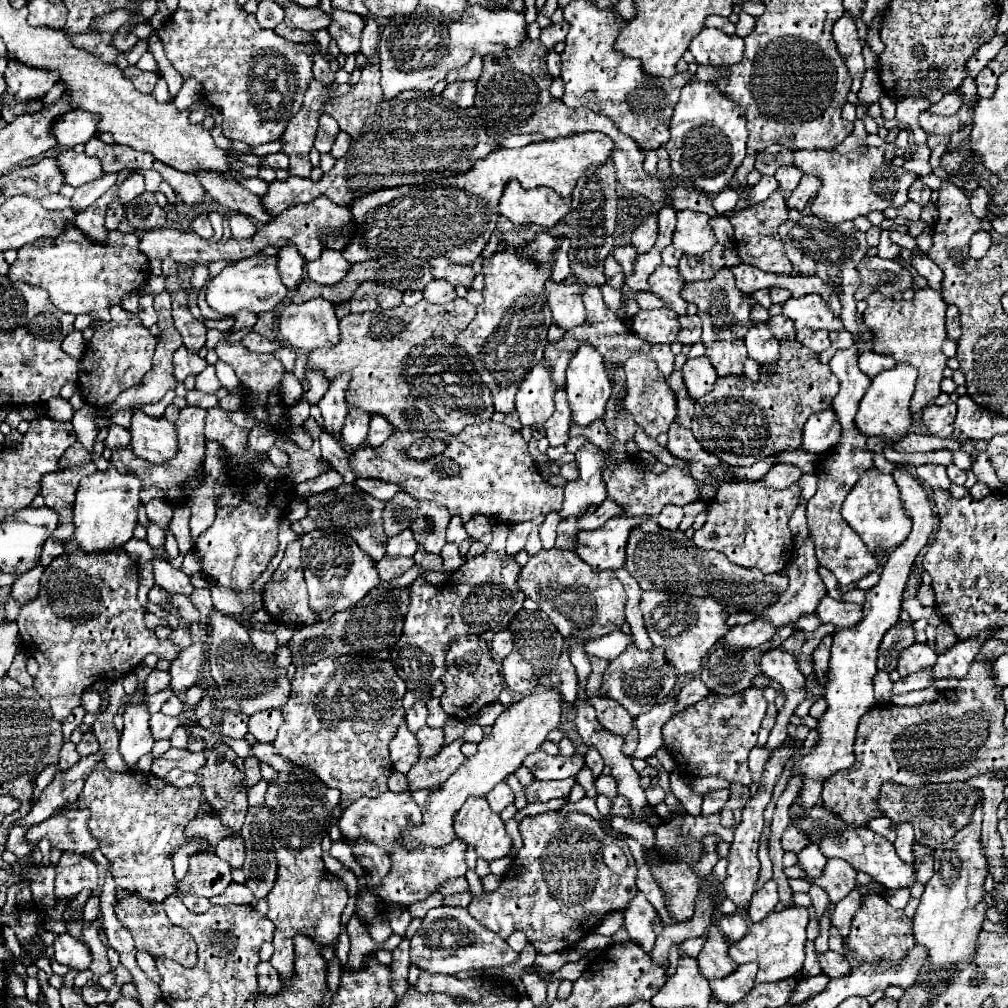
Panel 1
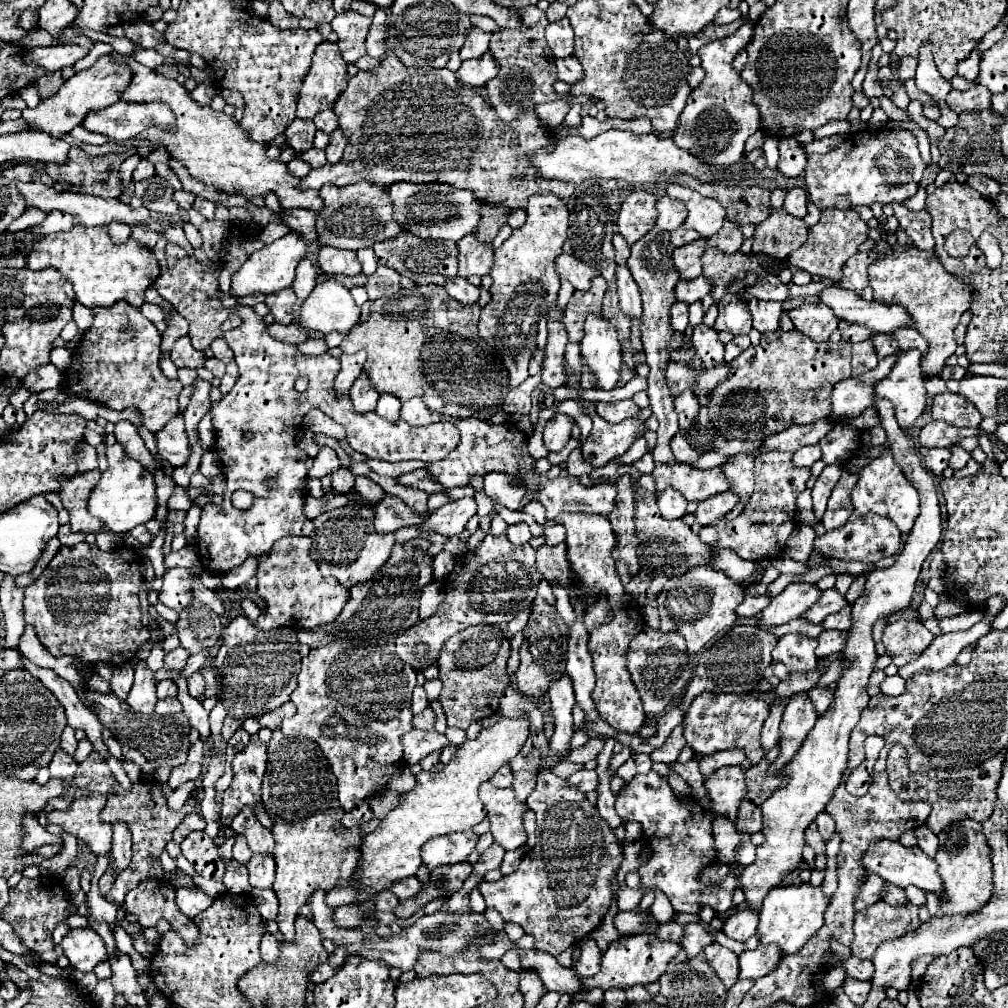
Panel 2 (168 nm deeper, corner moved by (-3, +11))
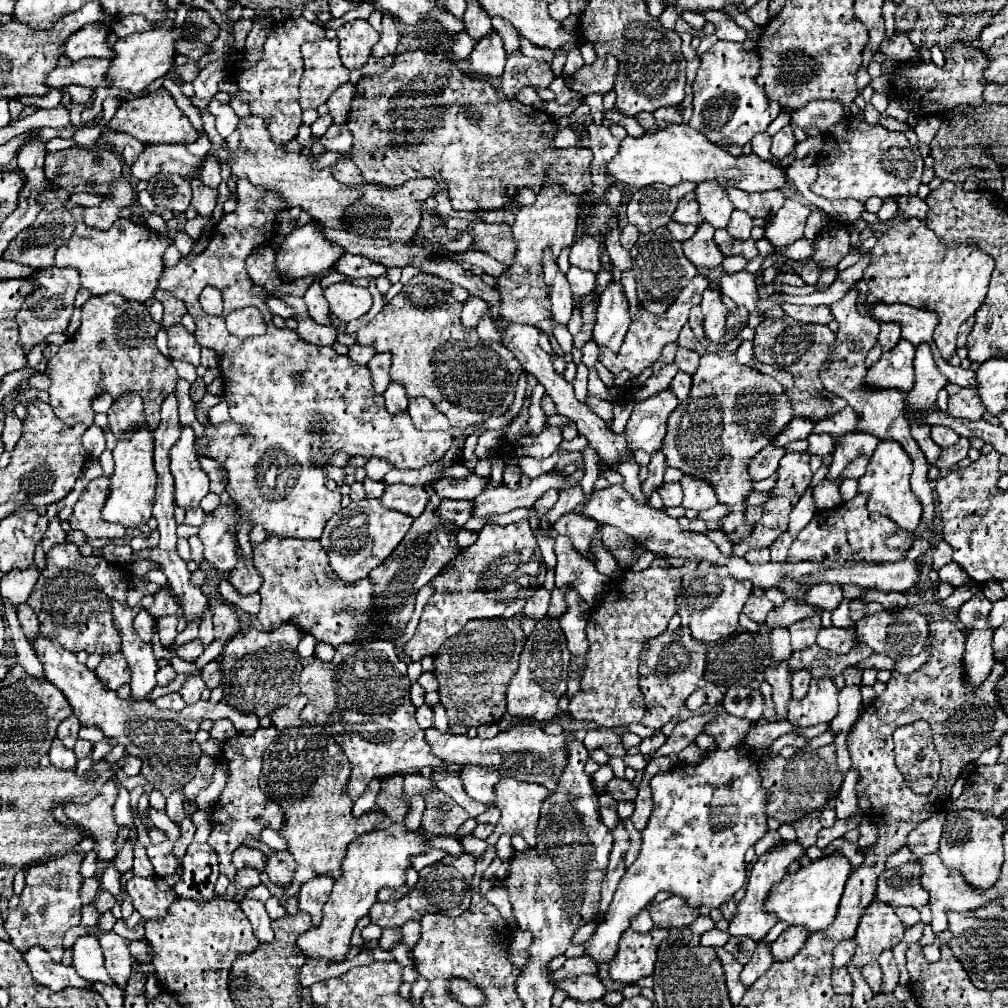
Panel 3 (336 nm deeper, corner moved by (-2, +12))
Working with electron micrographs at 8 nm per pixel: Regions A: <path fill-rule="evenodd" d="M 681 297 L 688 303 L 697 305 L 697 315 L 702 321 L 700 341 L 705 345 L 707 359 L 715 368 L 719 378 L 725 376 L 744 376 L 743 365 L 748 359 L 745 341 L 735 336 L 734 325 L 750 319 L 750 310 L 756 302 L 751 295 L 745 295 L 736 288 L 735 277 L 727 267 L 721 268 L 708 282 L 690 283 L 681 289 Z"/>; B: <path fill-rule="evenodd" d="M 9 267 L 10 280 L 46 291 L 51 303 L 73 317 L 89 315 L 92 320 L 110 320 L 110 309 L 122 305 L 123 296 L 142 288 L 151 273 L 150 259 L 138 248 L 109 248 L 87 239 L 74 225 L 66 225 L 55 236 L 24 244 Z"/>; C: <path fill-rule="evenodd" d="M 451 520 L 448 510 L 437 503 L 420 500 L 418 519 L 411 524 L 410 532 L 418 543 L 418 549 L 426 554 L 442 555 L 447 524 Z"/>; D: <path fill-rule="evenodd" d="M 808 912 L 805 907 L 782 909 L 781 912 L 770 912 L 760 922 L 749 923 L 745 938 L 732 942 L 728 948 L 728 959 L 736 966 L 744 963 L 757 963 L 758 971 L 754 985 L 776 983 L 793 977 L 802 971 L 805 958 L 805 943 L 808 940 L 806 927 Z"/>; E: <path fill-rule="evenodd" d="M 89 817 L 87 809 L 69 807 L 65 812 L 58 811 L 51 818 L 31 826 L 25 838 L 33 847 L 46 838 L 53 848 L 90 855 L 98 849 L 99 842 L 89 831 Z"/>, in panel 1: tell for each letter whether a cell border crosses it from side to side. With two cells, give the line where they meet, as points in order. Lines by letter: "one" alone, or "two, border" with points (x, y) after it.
A: one
B: one
C: one
D: one
E: one

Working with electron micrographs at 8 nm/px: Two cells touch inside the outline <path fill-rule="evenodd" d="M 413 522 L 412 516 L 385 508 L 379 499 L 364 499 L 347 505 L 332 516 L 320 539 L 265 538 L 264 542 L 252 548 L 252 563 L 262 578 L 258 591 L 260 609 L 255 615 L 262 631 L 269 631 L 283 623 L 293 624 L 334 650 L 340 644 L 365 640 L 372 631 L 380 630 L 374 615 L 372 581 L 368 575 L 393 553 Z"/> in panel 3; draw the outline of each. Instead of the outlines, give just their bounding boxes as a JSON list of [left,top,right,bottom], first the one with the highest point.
[[319,499,412,583],[252,536,380,650]]

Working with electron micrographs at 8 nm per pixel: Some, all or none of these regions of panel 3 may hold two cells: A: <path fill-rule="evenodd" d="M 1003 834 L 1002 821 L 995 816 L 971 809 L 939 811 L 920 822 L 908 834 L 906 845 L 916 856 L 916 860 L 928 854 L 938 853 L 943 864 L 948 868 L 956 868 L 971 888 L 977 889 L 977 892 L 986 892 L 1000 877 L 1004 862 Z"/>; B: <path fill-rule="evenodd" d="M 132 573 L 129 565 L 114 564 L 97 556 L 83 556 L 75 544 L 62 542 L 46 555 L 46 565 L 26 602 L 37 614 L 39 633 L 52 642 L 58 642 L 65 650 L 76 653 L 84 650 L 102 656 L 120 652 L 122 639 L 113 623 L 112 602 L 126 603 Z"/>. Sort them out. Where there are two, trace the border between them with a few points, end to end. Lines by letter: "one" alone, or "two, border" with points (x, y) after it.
A: two, border (946, 812), (941, 827), (938, 852)
B: one

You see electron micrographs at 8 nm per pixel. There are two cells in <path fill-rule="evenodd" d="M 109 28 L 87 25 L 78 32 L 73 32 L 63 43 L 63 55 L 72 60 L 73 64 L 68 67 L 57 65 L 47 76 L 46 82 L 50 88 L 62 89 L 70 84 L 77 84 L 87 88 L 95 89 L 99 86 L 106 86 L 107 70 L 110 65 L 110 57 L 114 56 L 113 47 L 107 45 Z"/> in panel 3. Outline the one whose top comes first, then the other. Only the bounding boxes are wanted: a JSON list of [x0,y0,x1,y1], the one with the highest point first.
[[63,25,114,62],[46,57,110,89]]

